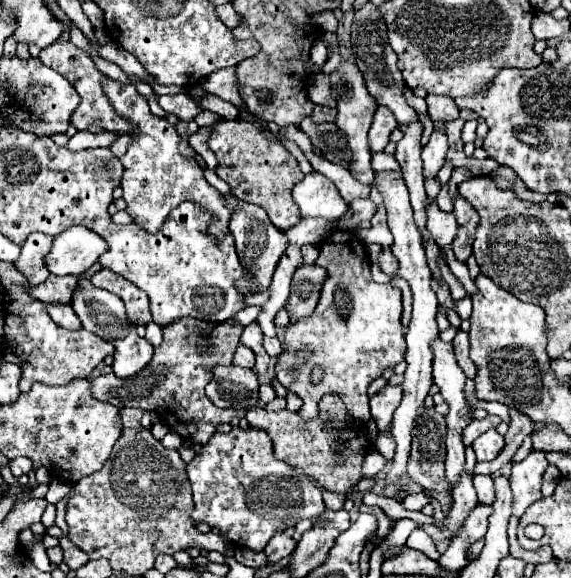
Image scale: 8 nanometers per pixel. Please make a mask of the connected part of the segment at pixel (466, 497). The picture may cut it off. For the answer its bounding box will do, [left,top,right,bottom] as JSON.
[444,471,478,535]

